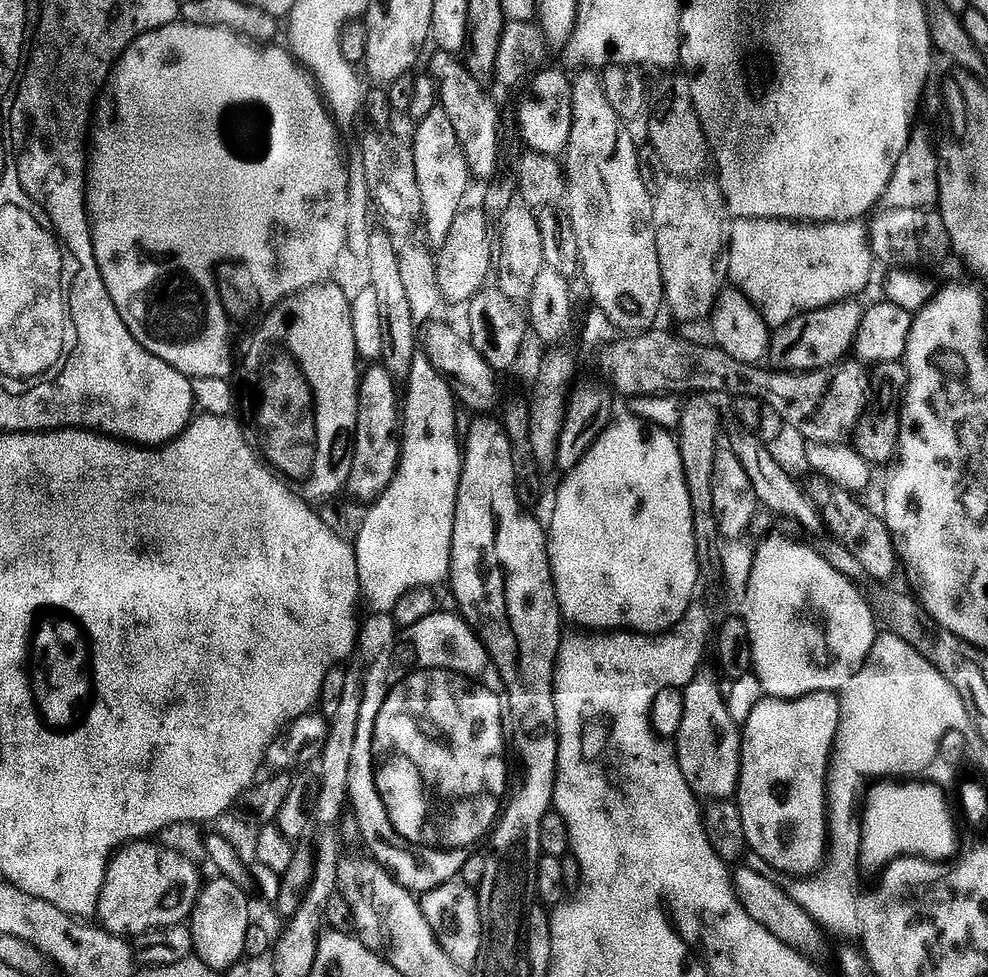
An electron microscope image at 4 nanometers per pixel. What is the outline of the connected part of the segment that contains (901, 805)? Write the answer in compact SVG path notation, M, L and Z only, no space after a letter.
M883 782L877 783L876 789L873 790L872 793L869 794L868 800L863 805L864 809L868 812L868 828L864 828L864 868L860 872L860 876L864 878L870 878L872 875L879 873L881 870L884 870L888 867L889 864L892 863L893 860L899 860L901 858L907 857L916 857L919 860L934 860L937 862L948 862L953 859L952 855L957 855L958 849L962 844L962 837L960 838L959 834L956 833L956 827L958 827L957 821L952 819L950 815L948 815L949 807L946 804L944 799L941 799L940 795L937 796L928 796L926 794L926 790L918 790L916 788L916 783L914 782L896 782L894 785L886 785Z

